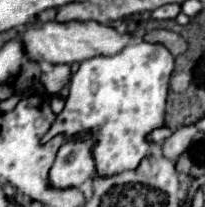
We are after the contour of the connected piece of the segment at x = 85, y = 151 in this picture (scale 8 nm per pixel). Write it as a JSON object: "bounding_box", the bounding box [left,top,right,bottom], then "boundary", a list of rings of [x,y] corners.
{"bounding_box":[49,135,95,189],"boundary":[[[81,135],[61,145],[57,159],[49,171],[49,185],[55,189],[79,187],[95,175],[93,139]]]}

